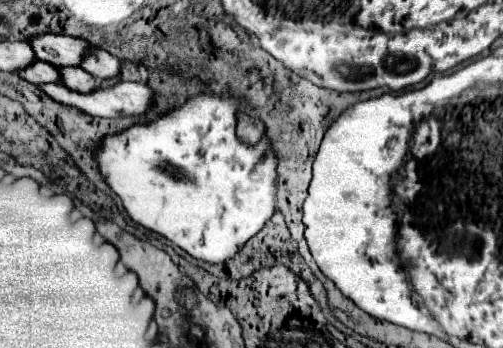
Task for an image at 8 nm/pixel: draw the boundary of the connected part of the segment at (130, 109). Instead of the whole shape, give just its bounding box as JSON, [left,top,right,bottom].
[38,82,152,118]

